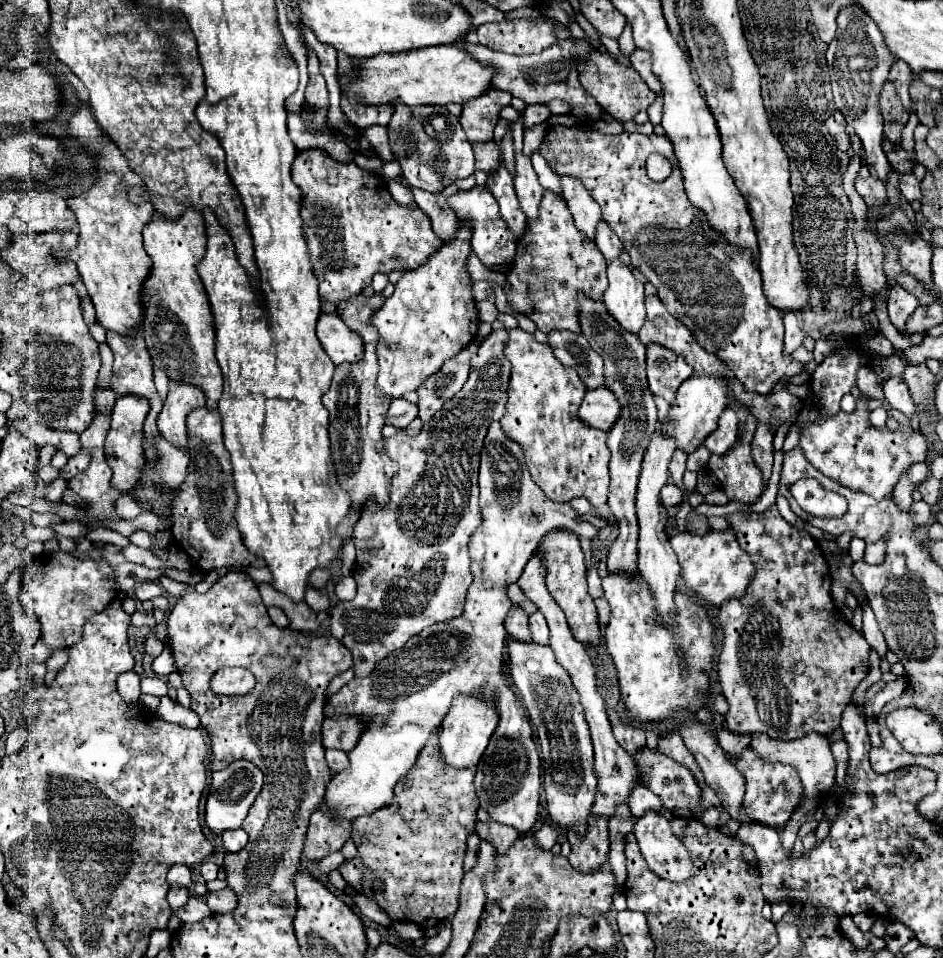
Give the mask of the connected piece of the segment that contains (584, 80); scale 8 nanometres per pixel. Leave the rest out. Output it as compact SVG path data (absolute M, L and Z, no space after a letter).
M593 52L591 58L587 60L587 70L579 74L579 81L583 84L583 88L611 114L615 116L619 122L625 120L633 120L633 116L639 110L647 110L649 104L653 104L651 100L651 90L649 86L639 78L639 74L633 68L621 66L615 62L615 58L607 52Z

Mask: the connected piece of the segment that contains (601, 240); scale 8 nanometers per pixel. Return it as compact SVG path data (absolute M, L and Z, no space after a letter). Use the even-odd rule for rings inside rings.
M601 220L601 222L597 224L595 244L597 244L597 248L603 252L605 260L613 260L613 258L617 258L617 256L621 254L621 250L623 250L621 240L617 238L617 234L609 228L609 224L607 224L605 220Z

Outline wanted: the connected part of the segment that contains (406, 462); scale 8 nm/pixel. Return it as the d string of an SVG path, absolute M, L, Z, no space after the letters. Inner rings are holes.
M507 328L495 330L485 338L479 352L471 358L471 374L465 386L443 406L441 412L437 412L429 422L423 422L417 436L409 436L405 428L399 428L395 436L383 440L381 452L397 462L399 470L391 480L389 502L383 506L377 502L365 504L361 518L355 524L357 568L353 576L357 580L357 596L351 602L337 602L331 610L331 634L353 654L353 668L357 676L367 676L369 670L375 668L375 660L379 660L379 656L387 656L401 648L425 626L457 618L463 612L467 590L473 582L469 540L483 522L477 502L479 452L489 424L505 414L507 404L511 372L511 362L503 354L507 340Z

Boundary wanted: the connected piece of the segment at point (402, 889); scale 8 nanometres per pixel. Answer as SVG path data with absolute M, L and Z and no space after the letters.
M429 740L419 754L415 768L411 768L411 772L395 786L391 806L353 820L351 840L357 844L359 838L359 846L357 856L339 866L345 882L355 888L355 892L359 890L361 894L373 898L393 920L409 920L419 924L423 930L453 916L459 908L459 886L463 880L463 860L467 848L465 842L475 828L475 812L479 808L473 778L475 768L465 768L463 772L439 772L439 764L435 764L435 740Z

